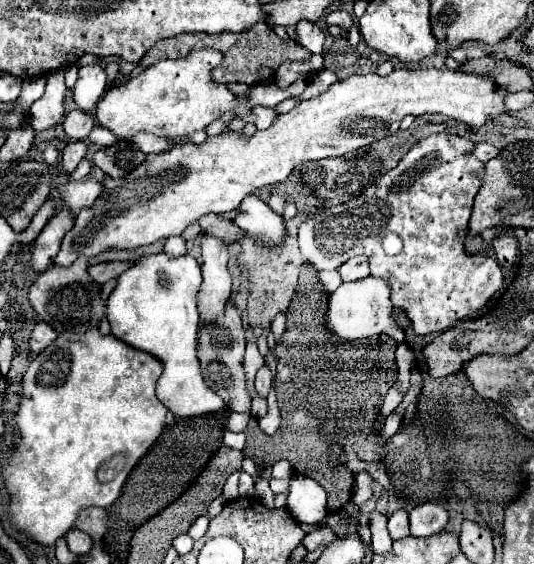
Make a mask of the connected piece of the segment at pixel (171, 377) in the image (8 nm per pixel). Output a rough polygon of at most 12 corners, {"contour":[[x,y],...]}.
{"contour":[[141,255],[107,299],[111,333],[161,359],[175,417],[223,399],[197,359],[201,269]]}

